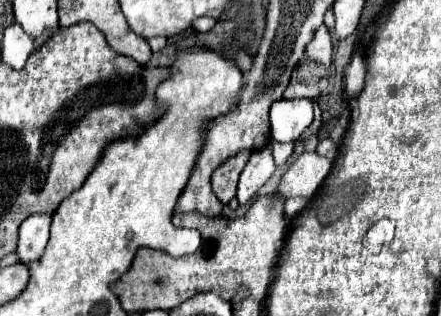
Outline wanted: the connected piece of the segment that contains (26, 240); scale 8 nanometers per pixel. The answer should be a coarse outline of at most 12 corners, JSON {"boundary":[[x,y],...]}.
{"boundary":[[35,213],[21,223],[17,255],[35,261],[49,241],[51,215]]}

